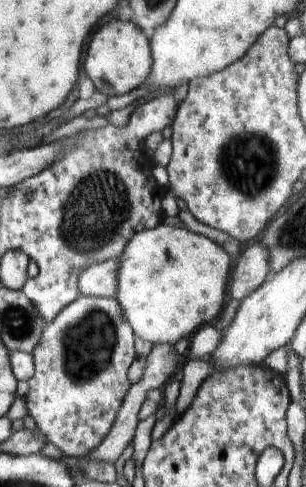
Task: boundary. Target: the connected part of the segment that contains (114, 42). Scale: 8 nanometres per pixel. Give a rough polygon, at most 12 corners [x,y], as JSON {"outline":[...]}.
{"outline":[[129,18],[102,24],[84,68],[124,95],[149,79],[149,38]]}

